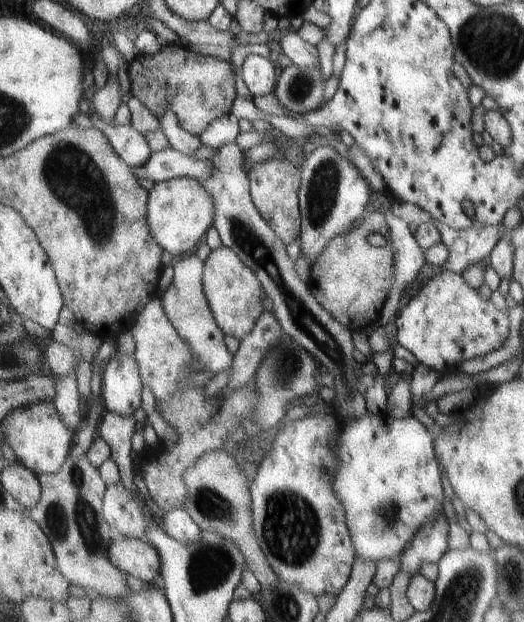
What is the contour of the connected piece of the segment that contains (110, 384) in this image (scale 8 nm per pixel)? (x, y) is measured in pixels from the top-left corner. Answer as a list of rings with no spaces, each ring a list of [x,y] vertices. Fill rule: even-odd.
[[[114,353],[101,379],[106,410],[133,415],[141,407],[144,384],[135,355]]]

